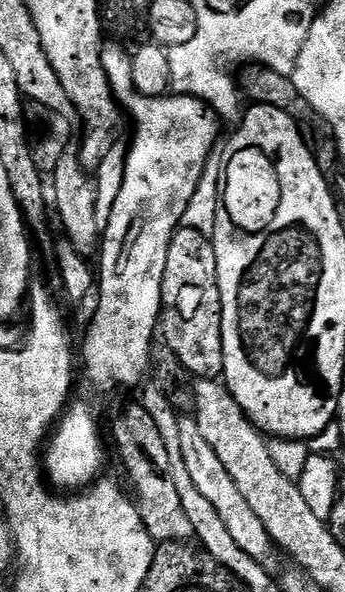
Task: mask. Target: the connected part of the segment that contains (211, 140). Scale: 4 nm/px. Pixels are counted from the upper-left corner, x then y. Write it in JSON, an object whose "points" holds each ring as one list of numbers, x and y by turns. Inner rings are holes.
{"points":[[113,43,117,45,106,44,101,50,103,59,103,71,107,71,107,79,114,97,117,98,120,108,126,114,133,116,133,125,137,130,133,133,133,146,128,146,127,156,125,158,125,174,119,195,115,199,115,207,108,213,107,220,103,225,103,236,99,242,99,258,101,257,101,273,99,269,99,288,97,293,97,310,93,313,93,322,89,325,89,330,85,333,85,377,97,389,113,389,116,385,137,385,142,384,141,376,146,376,147,370,151,365,151,350,155,344,155,334,159,329,159,318,161,316,161,288,163,287,163,271,167,271,167,251,179,226,186,220,189,212,189,204,195,195,195,191,201,182,201,176,205,170,205,165,214,156,213,144,217,141,217,125,219,118,217,114,205,102,197,97,187,97,184,95,164,95,160,97,148,97,141,94,135,83,132,81,132,60,130,50,124,49,124,44]]}

